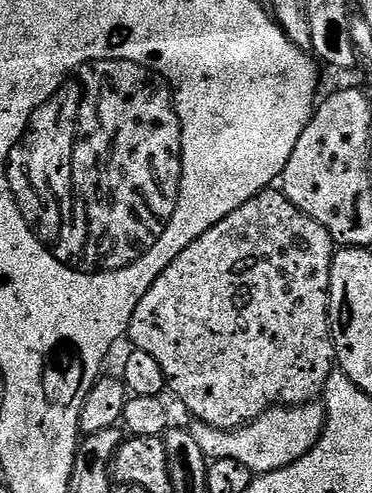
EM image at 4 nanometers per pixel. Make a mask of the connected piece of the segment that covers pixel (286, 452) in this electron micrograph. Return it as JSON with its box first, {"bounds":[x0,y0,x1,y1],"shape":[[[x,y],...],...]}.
{"bounds":[192,402,325,476],"shape":[[[320,402],[298,403],[296,405],[278,405],[270,407],[269,410],[262,413],[258,419],[252,423],[247,423],[243,427],[237,427],[234,431],[219,431],[215,427],[206,427],[197,425],[192,428],[195,441],[199,445],[201,452],[205,454],[206,460],[230,459],[231,461],[240,461],[251,469],[254,476],[266,475],[275,469],[283,469],[299,457],[303,457],[319,441],[319,437],[325,428],[325,409]]]}

